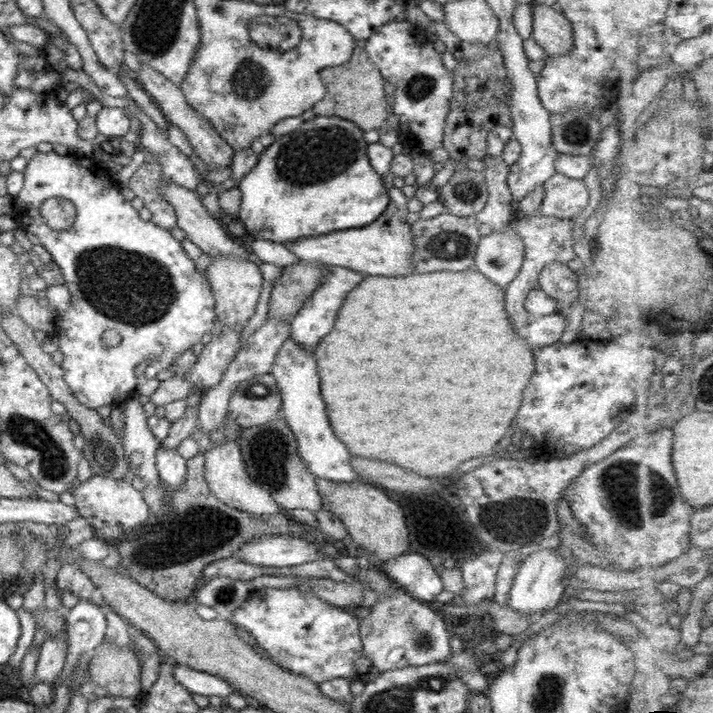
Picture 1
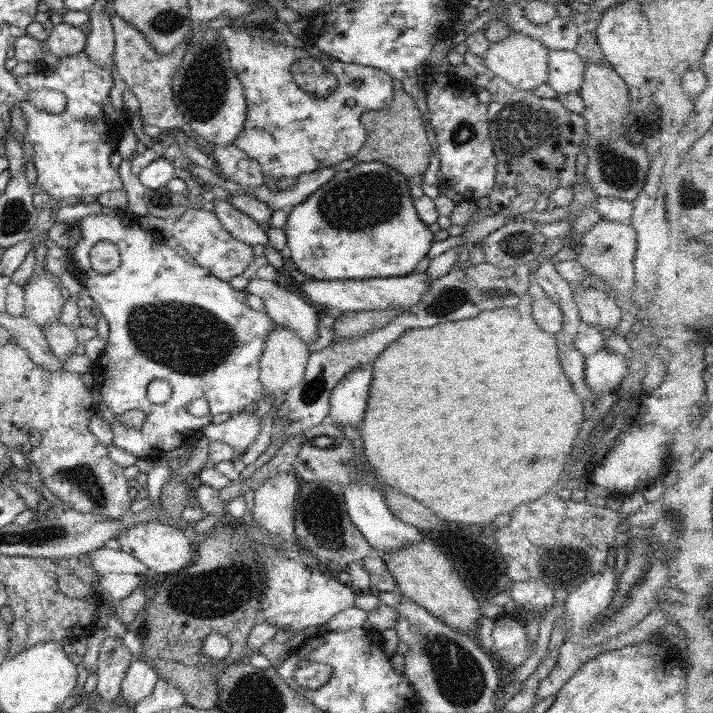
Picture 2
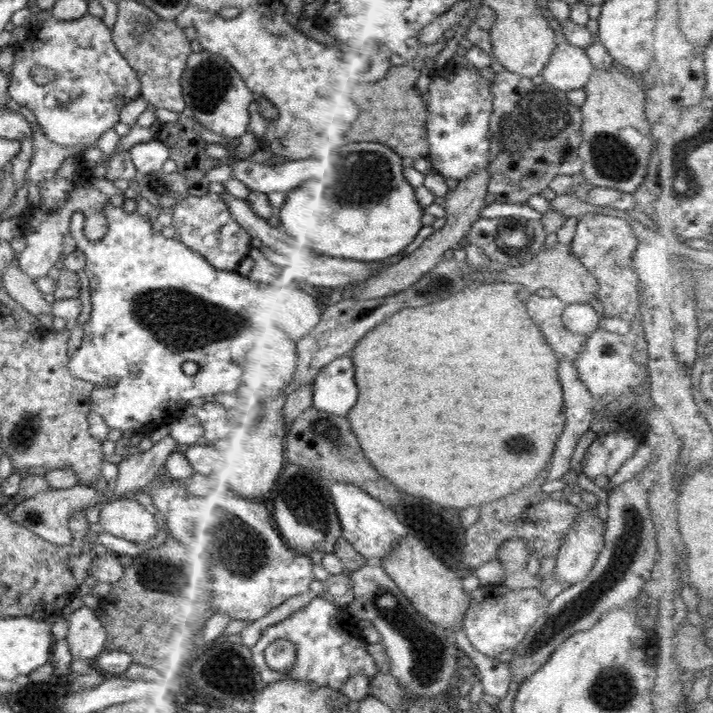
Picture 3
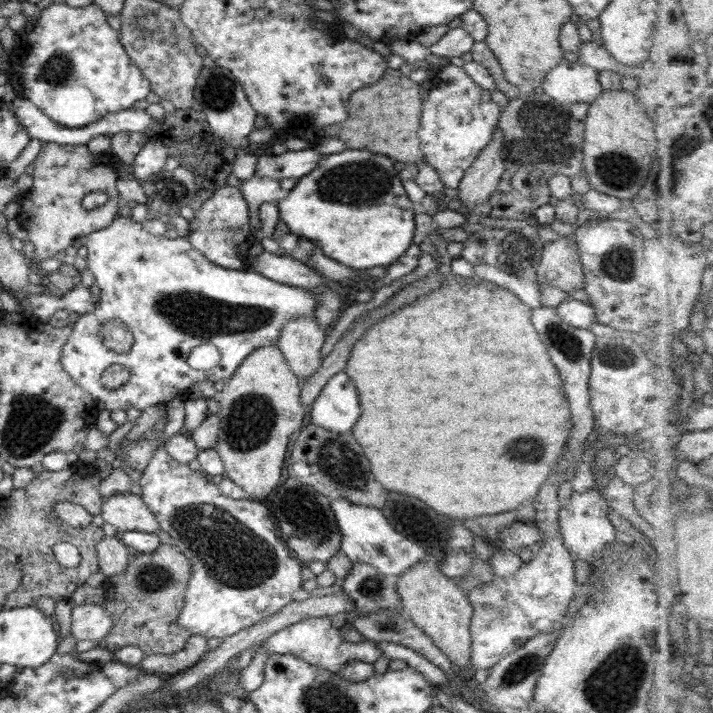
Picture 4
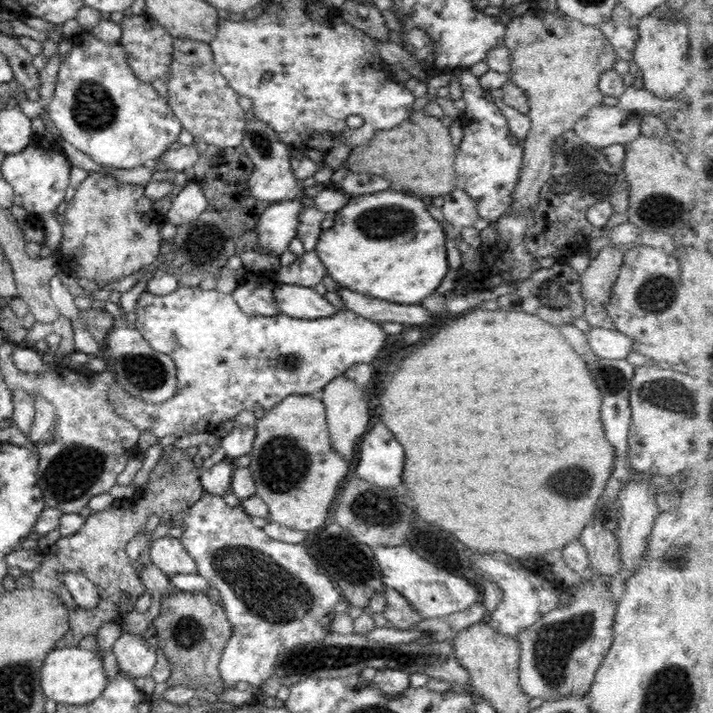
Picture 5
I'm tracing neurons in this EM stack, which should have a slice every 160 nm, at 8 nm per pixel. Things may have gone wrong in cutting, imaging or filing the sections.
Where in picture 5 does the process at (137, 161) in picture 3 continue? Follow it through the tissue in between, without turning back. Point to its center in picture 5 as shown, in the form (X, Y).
(189, 203)

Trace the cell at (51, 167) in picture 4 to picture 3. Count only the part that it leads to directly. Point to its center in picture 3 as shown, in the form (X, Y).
(60, 197)

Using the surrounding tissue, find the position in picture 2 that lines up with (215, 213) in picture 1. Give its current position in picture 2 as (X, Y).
(258, 261)

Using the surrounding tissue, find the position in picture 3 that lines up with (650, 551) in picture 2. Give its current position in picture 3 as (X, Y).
(625, 544)

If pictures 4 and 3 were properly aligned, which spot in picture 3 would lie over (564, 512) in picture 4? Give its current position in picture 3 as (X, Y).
(566, 506)

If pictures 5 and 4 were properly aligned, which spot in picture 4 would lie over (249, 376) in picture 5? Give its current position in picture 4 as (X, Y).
(211, 336)

